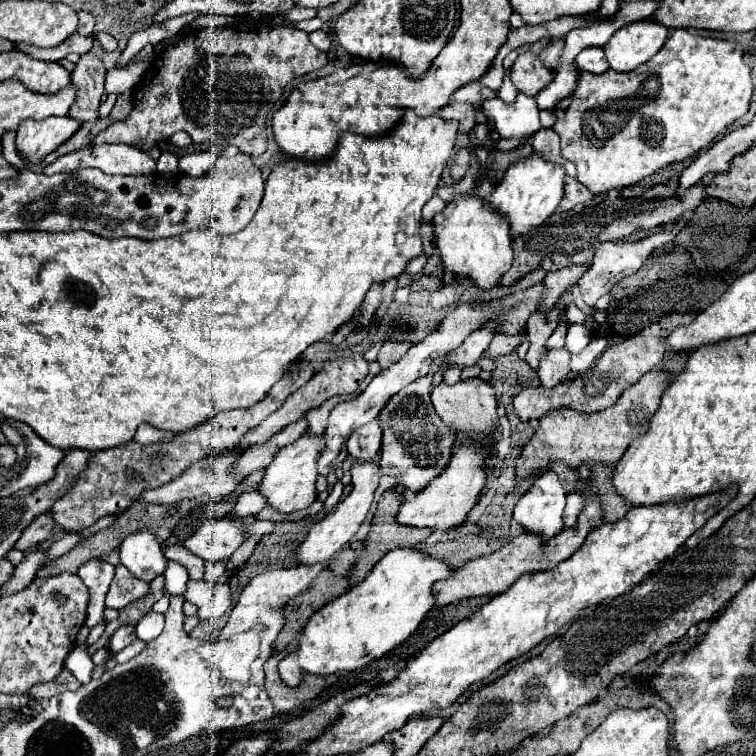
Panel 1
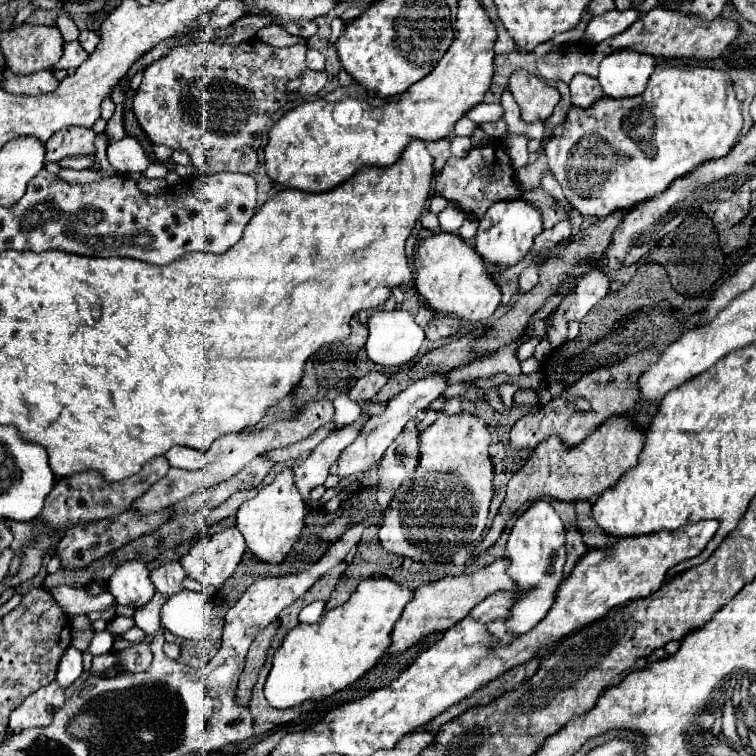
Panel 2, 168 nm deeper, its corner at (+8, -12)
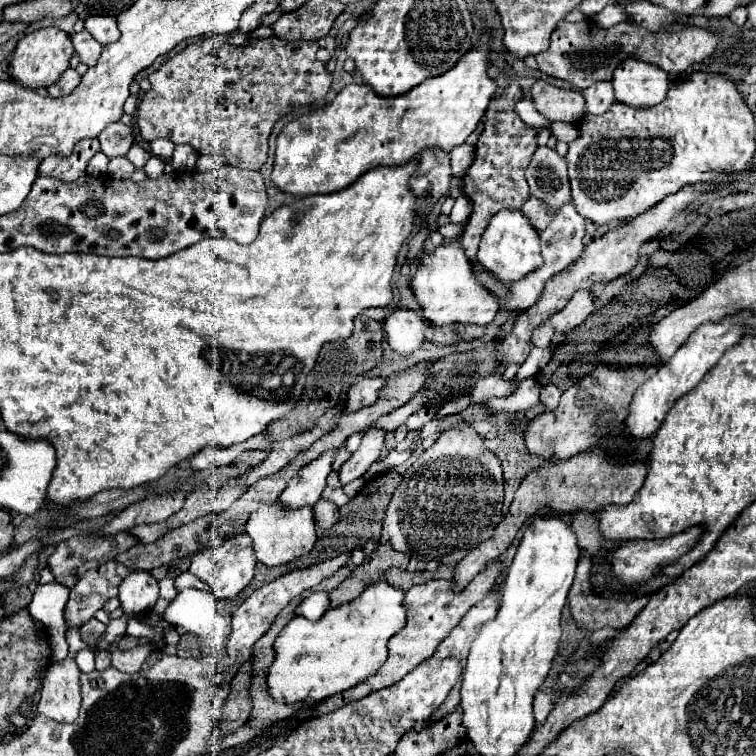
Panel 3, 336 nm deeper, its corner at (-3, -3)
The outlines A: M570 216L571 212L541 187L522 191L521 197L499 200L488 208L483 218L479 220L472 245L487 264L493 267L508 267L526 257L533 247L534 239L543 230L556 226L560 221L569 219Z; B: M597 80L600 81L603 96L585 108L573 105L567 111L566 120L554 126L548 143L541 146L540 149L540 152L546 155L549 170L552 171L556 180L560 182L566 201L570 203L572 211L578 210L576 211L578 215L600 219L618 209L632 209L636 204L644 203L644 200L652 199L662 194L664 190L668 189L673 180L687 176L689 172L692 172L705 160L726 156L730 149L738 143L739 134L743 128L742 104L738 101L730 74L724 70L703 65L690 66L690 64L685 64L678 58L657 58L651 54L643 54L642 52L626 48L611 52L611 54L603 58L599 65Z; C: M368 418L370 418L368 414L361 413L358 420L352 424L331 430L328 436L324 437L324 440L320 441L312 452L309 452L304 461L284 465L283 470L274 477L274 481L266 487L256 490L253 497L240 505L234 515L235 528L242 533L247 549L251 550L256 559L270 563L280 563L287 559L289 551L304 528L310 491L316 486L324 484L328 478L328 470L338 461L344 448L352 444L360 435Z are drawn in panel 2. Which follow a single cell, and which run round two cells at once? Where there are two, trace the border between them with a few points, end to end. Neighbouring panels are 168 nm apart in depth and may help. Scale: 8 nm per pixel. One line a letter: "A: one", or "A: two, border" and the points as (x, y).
A: two, border (521, 197), (531, 201), (539, 209), (544, 229)
B: two, border (658, 58), (645, 83), (645, 88), (641, 92), (626, 97), (603, 95)
C: two, border (294, 464), (295, 487), (306, 501)

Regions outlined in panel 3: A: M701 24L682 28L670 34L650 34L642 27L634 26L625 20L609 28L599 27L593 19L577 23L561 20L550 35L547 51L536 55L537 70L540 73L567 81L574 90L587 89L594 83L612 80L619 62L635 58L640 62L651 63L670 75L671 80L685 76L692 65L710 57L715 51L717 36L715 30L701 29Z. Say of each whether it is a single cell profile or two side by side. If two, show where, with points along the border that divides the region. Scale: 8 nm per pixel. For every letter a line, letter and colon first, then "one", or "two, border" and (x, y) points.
A: one

